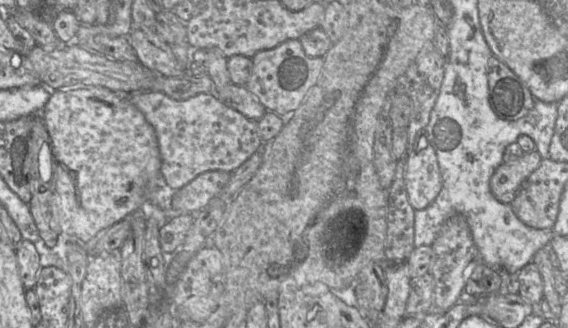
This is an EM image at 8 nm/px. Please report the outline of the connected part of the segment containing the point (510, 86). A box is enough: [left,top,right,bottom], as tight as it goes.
[487,55,535,121]

